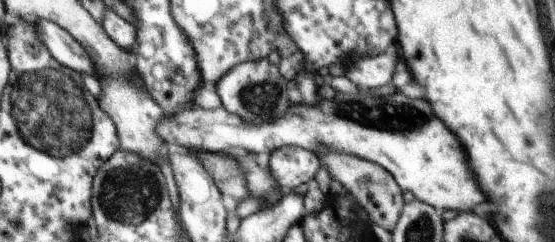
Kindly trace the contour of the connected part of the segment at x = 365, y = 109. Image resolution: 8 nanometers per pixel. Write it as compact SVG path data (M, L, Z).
M363 90L359 94L337 92L333 100L319 98L315 105L305 105L302 102L290 104L280 119L264 125L248 125L243 118L226 112L222 106L209 110L195 106L189 110L180 110L169 117L163 116L156 130L168 146L175 144L190 151L248 151L256 155L270 153L275 148L288 145L308 149L315 154L320 151L338 151L354 155L387 169L402 190L408 190L414 199L435 209L470 212L476 204L482 204L486 200L486 196L474 182L474 176L468 168L468 158L456 136L450 136L450 130L442 124L440 118L432 114L430 106L424 100L410 99L400 92L384 98L367 94Z

